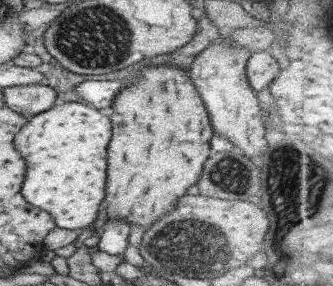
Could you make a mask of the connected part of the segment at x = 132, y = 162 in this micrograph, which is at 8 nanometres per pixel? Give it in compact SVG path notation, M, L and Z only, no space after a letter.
M168 64L162 66L142 66L141 70L135 70L135 78L133 82L129 82L121 92L117 92L117 96L111 100L111 110L113 114L109 116L111 120L111 140L107 144L107 188L105 188L105 212L107 218L115 218L130 224L136 224L148 228L148 226L155 222L161 215L168 213L174 209L174 204L181 196L186 195L188 187L197 182L198 176L201 174L203 163L207 160L211 149L209 148L209 138L213 136L211 126L209 125L209 118L203 104L201 104L201 98L195 90L195 86L191 84L187 72L181 70L181 68L175 68Z

